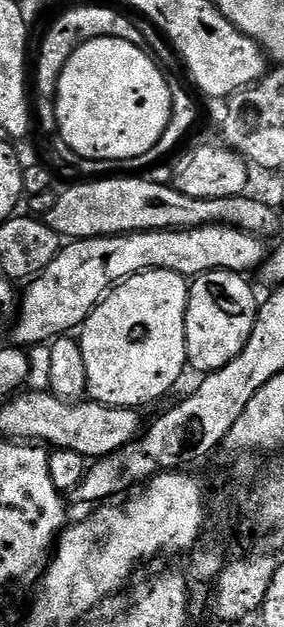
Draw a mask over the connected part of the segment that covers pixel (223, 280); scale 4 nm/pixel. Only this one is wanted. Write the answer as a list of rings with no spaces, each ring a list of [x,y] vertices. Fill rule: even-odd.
[[[206,271],[203,275],[193,276],[186,296],[186,361],[191,368],[209,373],[219,371],[228,361],[232,361],[244,349],[252,337],[260,299],[254,296],[245,274],[236,271]]]

